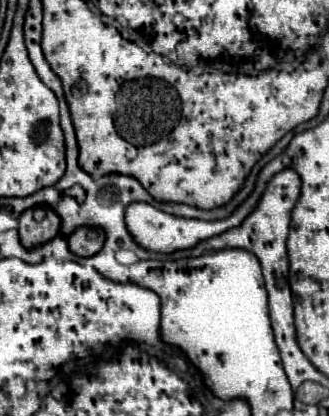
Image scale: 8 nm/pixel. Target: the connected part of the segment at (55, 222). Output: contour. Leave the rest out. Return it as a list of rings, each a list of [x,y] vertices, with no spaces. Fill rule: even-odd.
[[[27,209],[21,217],[19,217],[19,237],[21,237],[21,245],[31,249],[37,245],[43,245],[47,241],[51,241],[61,227],[61,219],[53,209],[45,211],[45,217],[41,221],[35,219],[33,209]]]

